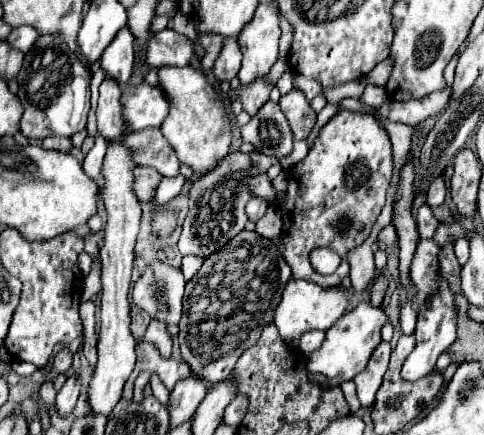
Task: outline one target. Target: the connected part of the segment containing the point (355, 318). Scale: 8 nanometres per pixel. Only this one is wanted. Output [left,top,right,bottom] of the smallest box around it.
[306,302,388,388]

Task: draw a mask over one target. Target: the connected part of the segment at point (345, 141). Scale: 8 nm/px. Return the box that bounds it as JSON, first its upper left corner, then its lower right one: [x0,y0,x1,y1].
[278,110,392,288]

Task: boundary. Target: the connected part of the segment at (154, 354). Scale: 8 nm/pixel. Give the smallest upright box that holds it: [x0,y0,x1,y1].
[146,342,190,390]

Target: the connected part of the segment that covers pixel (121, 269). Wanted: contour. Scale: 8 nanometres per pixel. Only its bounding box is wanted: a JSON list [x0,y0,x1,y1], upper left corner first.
[88,140,140,416]

